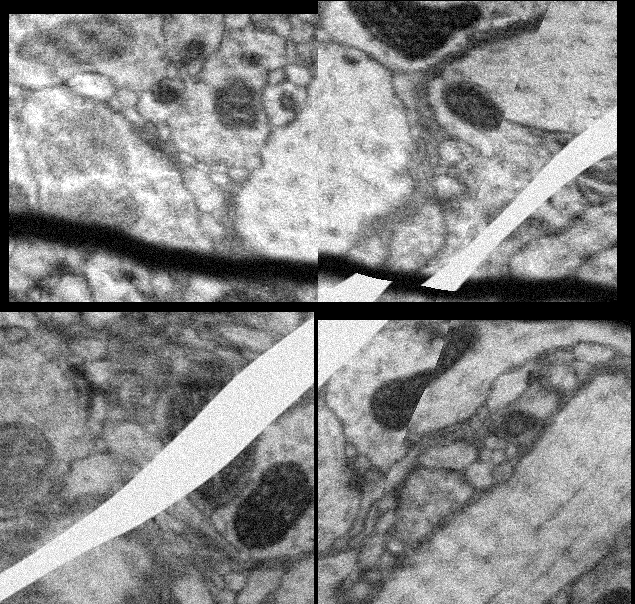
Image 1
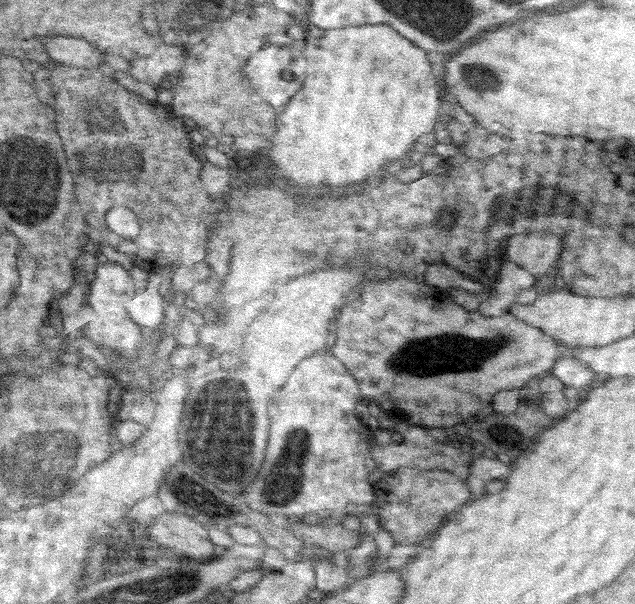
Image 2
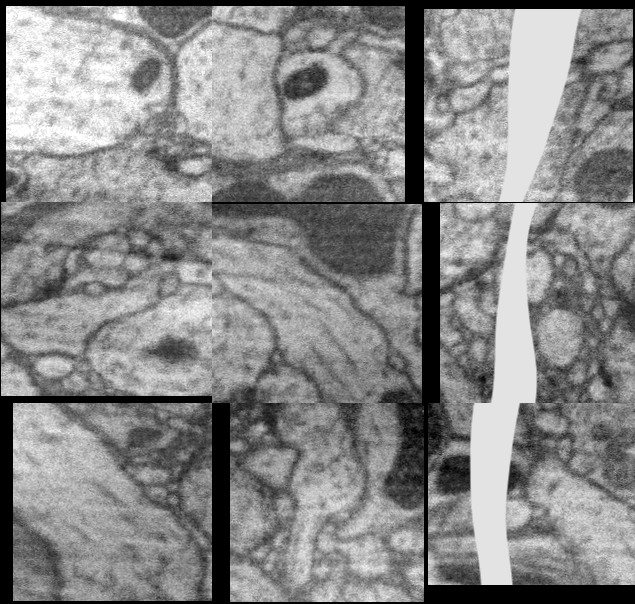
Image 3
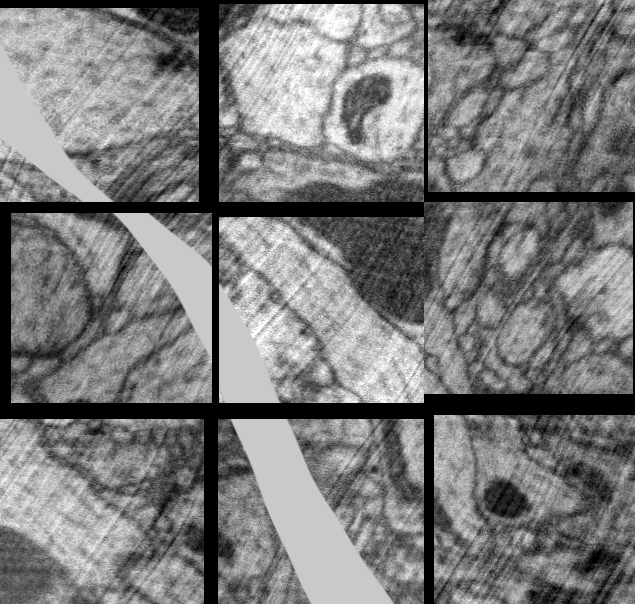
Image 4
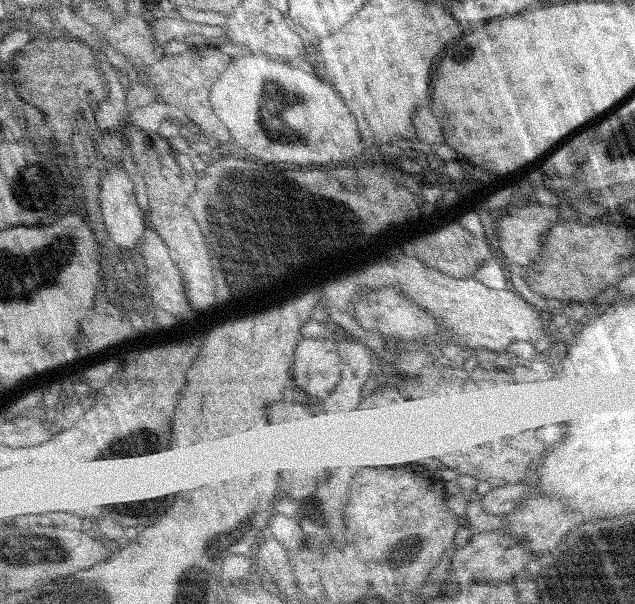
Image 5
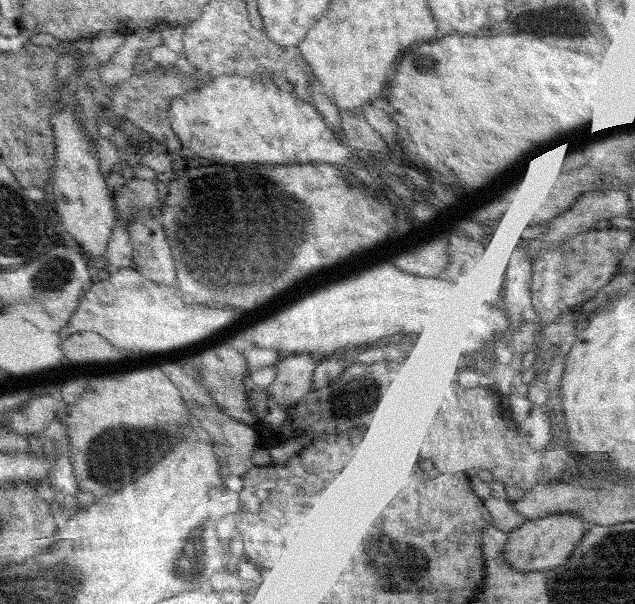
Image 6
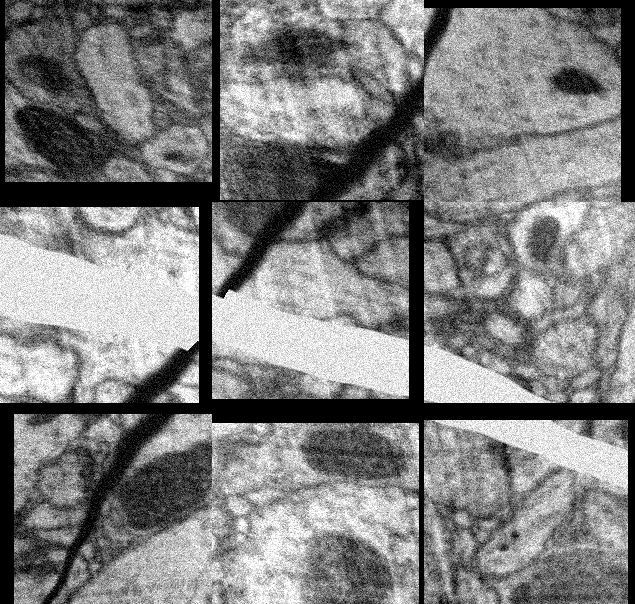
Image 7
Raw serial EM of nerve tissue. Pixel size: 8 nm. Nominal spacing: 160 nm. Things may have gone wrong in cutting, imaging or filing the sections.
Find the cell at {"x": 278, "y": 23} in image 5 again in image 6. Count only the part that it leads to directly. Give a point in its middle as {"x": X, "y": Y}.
{"x": 222, "y": 40}

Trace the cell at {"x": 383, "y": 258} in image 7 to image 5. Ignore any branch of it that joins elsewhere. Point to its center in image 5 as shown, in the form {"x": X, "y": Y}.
{"x": 451, "y": 248}

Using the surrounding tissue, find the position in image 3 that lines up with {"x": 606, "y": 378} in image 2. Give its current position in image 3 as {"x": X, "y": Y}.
{"x": 12, "y": 372}

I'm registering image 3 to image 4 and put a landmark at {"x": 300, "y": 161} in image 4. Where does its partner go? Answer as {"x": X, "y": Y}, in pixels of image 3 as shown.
{"x": 228, "y": 163}

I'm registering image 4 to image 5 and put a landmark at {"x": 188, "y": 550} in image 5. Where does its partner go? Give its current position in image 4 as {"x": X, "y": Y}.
{"x": 464, "y": 539}

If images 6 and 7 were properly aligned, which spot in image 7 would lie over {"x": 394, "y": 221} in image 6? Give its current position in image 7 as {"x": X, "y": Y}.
{"x": 405, "y": 155}

